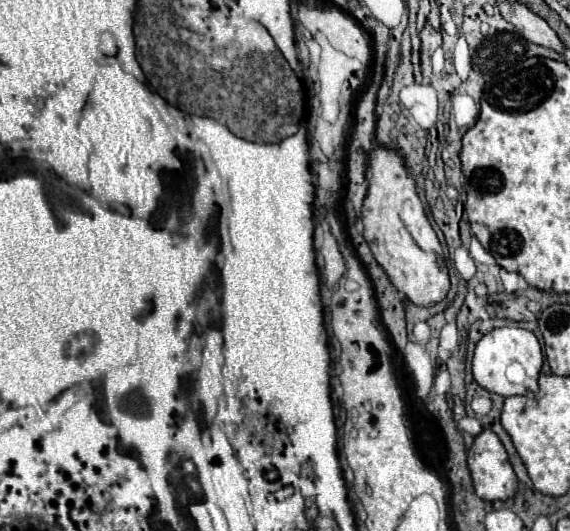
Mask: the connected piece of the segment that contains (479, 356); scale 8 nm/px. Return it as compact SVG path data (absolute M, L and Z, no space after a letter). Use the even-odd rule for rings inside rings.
M521 327L493 329L481 337L473 357L473 377L489 393L503 397L535 393L539 389L539 373L543 365L543 351L537 337Z

